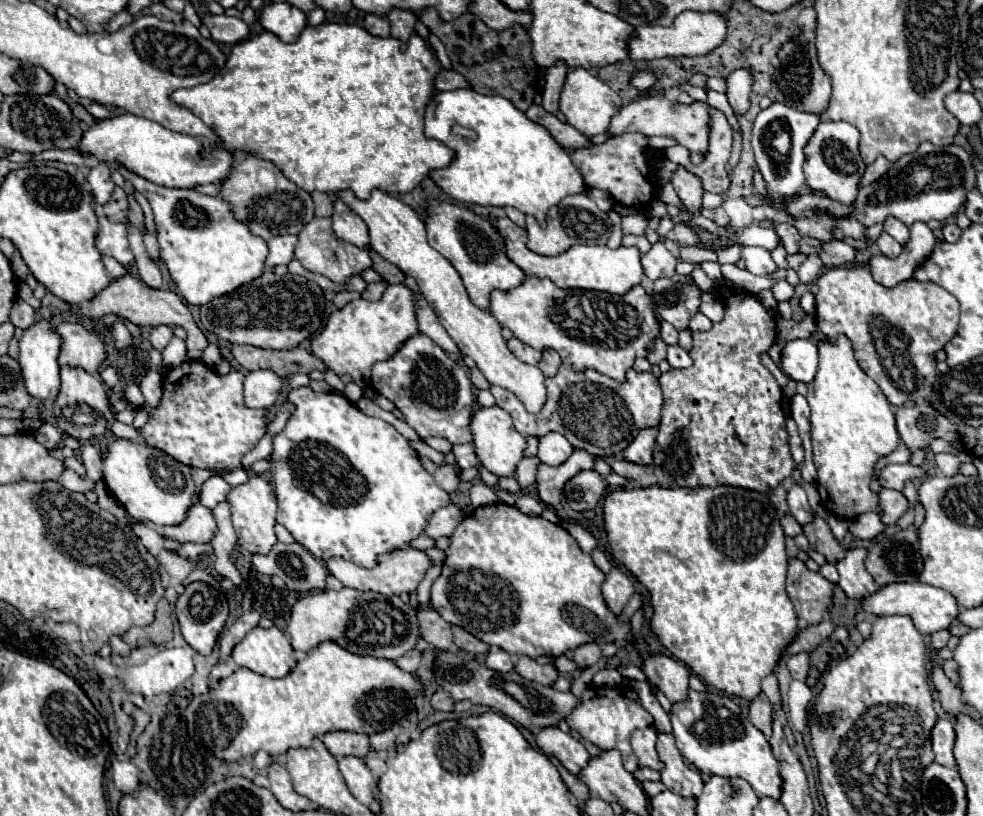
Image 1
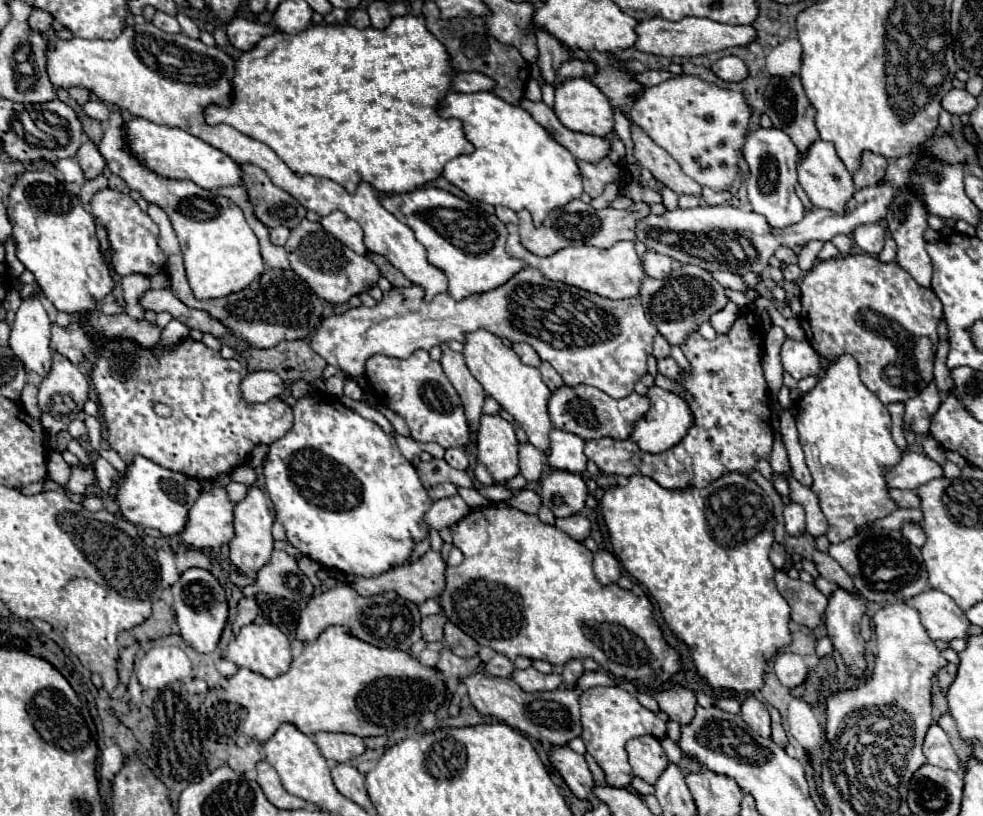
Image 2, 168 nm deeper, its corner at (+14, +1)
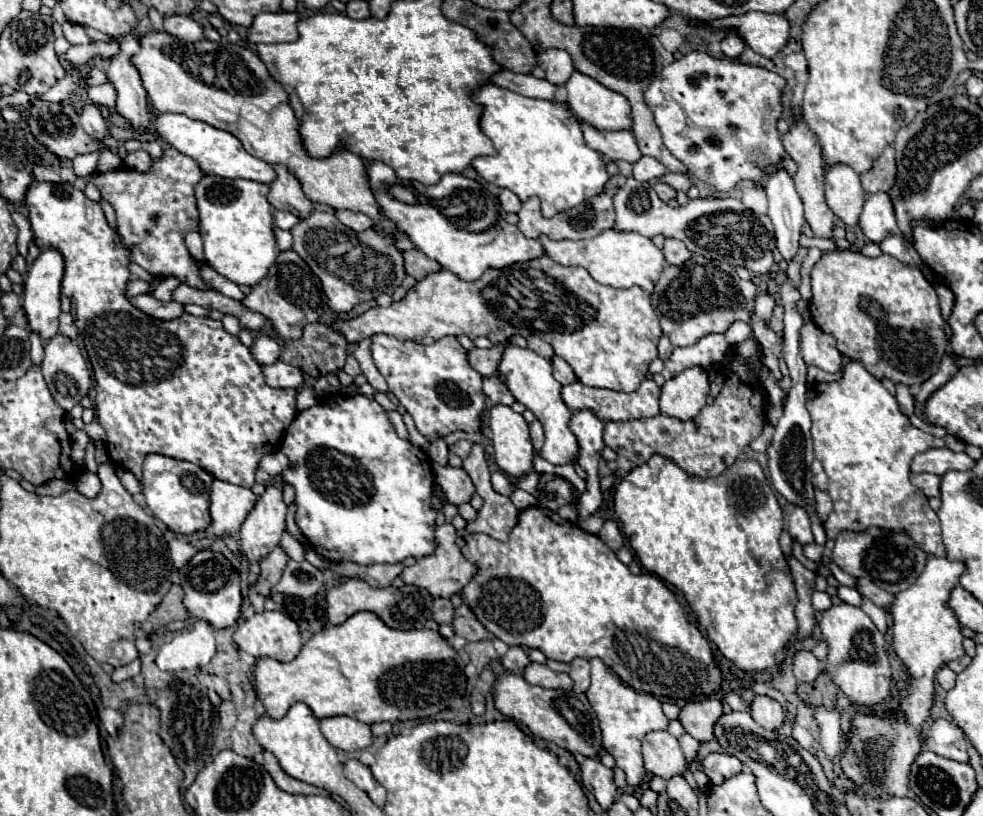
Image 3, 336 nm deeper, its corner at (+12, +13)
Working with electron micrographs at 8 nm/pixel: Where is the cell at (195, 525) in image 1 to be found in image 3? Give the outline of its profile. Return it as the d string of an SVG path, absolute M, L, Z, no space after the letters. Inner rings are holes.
M219 481L211 483L211 497L209 497L209 515L211 527L215 537L233 535L245 521L245 515L253 509L257 495L251 489Z

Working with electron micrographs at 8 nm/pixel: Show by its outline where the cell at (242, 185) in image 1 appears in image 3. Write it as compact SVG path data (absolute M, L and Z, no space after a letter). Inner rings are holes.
M273 165L275 179L269 183L267 201L279 211L291 211L299 219L309 217L313 211L313 203L303 195L299 181L287 171L283 165Z

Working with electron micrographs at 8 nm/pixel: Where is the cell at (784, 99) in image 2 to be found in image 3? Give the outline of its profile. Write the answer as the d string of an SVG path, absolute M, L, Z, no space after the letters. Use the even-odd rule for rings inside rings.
M791 115L791 129L789 129L789 133L783 135L783 145L785 145L787 155L799 167L793 179L795 179L797 193L805 205L805 221L809 223L815 237L829 239L831 227L835 225L835 213L829 209L829 205L825 203L825 197L823 197L823 155L821 155L819 141L815 139L815 133L811 131L811 127L807 127L807 121L803 119L803 115Z

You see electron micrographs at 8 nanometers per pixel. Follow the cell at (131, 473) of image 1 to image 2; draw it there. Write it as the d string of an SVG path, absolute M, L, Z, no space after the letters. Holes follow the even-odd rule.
M135 457L133 465L127 467L127 481L119 483L119 493L117 493L117 503L121 507L121 513L127 521L141 525L141 527L151 527L161 531L163 537L179 535L183 533L187 519L189 519L189 509L197 501L201 493L201 483L193 477L189 477L189 489L185 489L187 477L183 473L169 471L145 457Z

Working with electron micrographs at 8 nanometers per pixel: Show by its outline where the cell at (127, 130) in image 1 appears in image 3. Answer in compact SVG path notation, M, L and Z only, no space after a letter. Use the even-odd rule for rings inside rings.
M179 113L155 115L155 133L165 143L169 143L173 149L177 149L179 153L193 157L205 175L217 175L217 177L225 177L225 179L239 177L239 179L251 179L251 181L259 181L259 183L269 183L275 177L275 171L271 169L271 165L249 155L235 135L215 129L203 121L189 119L187 115L179 115Z

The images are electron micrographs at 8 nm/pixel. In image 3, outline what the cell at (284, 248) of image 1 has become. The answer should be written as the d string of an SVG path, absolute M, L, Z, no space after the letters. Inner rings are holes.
M275 211L273 219L275 219L275 225L281 227L281 229L291 229L295 223L299 223L299 217L295 217L287 211Z

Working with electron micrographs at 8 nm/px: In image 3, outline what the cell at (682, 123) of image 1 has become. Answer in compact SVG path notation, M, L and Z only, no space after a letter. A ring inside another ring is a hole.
M693 51L685 57L663 67L663 71L651 81L645 91L645 103L655 115L655 123L663 133L665 147L685 163L689 173L697 175L701 181L713 185L717 191L729 191L741 179L763 181L763 165L777 163L783 155L783 143L777 131L777 119L781 117L781 89L785 79L773 71L743 65L731 59L715 59L707 53Z

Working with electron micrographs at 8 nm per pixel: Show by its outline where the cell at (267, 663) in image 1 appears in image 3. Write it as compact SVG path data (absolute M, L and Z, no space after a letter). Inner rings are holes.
M279 611L255 613L237 627L233 639L241 651L253 657L271 657L283 663L301 651L297 623Z

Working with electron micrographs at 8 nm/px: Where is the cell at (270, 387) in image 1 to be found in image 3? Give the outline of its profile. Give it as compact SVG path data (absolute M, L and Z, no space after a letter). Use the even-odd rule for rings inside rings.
M275 361L273 365L263 365L263 379L269 387L301 387L303 385L303 373L299 367L293 367L283 361Z

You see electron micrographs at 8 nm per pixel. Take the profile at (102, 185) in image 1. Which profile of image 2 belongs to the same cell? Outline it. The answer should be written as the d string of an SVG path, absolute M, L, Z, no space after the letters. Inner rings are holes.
M85 141L85 143L79 147L75 159L77 159L79 165L83 167L87 179L93 179L93 175L103 173L103 169L105 169L105 159L103 159L103 155L99 153L99 149L97 149L97 145L95 145L93 141Z

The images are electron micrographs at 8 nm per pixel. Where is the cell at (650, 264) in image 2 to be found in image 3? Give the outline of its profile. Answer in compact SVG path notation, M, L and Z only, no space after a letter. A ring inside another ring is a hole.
M667 239L661 251L663 251L665 261L667 261L669 265L685 263L685 261L691 257L691 253L687 251L687 247L685 247L681 241L677 241L677 239Z

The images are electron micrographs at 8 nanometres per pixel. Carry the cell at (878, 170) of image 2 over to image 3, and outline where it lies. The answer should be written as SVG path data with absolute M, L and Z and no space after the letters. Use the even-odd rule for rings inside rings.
M885 147L885 151L875 159L871 171L861 175L861 185L867 193L889 191L895 183L895 149Z

